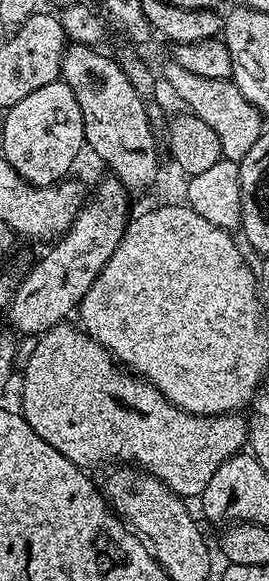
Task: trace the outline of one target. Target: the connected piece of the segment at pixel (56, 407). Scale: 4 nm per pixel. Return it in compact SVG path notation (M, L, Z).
M65 321L50 328L39 336L35 352L22 372L24 384L20 387L19 410L24 420L46 441L54 445L62 457L66 457L78 468L107 465L135 465L141 471L148 471L165 483L173 493L192 501L204 494L210 477L227 459L241 454L248 447L248 424L243 414L195 415L174 405L153 383L133 375L98 342L91 339L87 331Z

